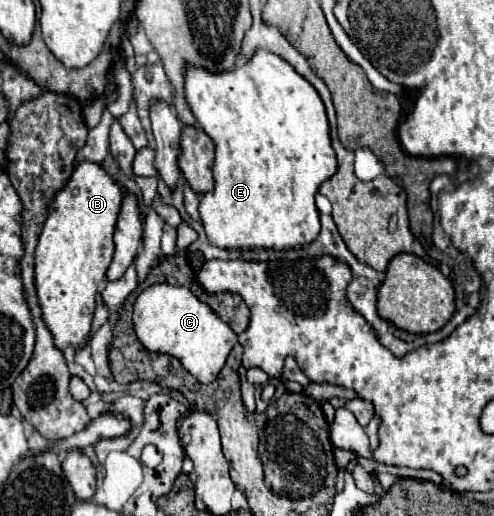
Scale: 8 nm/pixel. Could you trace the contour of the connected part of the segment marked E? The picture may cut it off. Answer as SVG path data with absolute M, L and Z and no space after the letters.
M257 48L257 52L249 60L245 60L243 64L235 64L231 70L213 72L209 68L185 64L185 96L187 96L187 102L189 102L195 118L197 118L197 124L215 142L215 166L213 166L215 190L207 192L199 204L201 220L203 220L209 242L219 248L275 248L275 250L283 250L283 248L303 246L303 244L309 244L311 240L315 240L319 234L319 228L321 228L319 226L319 210L315 206L315 194L317 194L319 186L337 172L337 160L335 160L335 152L333 152L331 138L329 138L329 122L327 122L325 106L323 106L317 90L287 60L283 60L275 52L269 52L267 48Z

